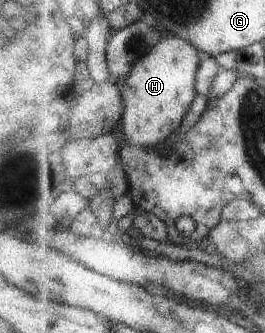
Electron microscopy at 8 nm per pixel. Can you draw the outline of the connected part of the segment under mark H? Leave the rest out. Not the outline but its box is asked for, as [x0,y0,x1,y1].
[120,34,201,148]

